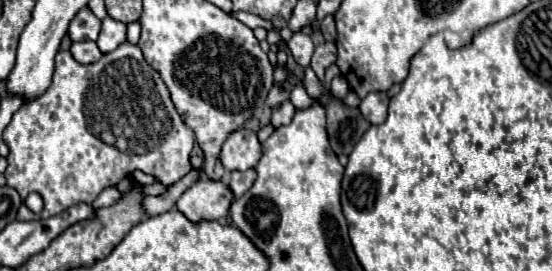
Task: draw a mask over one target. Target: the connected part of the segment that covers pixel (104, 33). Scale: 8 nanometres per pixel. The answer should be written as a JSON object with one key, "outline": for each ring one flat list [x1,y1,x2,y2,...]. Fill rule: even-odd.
{"outline":[[106,17,102,19,102,29,100,29,100,37,96,41,98,49,102,53,110,53,114,51,118,45,122,45,126,41,126,25,124,23,116,23,114,19]]}

